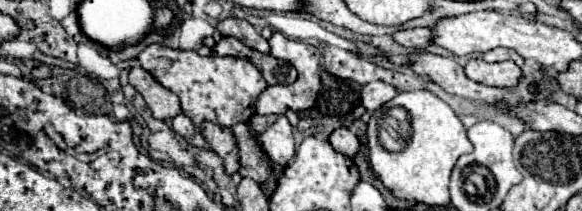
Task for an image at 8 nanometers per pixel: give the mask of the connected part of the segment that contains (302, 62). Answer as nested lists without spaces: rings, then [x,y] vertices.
[[[274,31],[272,37],[268,39],[270,43],[270,55],[272,57],[280,57],[288,63],[292,63],[298,71],[298,79],[294,81],[292,87],[266,87],[258,101],[256,101],[256,113],[260,115],[282,115],[286,113],[286,107],[290,107],[292,111],[304,111],[304,109],[310,109],[318,97],[318,91],[320,91],[320,75],[318,75],[318,67],[320,67],[320,53],[314,45],[308,45],[308,43],[302,43],[302,41],[294,41],[294,39],[288,39],[284,37],[282,33]]]

